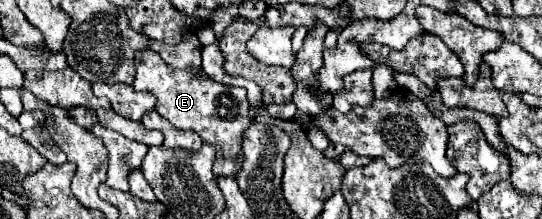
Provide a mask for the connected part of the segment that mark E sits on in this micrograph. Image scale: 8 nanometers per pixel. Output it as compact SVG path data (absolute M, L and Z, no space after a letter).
M150 48L136 54L136 78L132 84L136 90L144 90L156 96L156 112L168 118L180 130L196 132L204 144L212 144L216 150L214 176L236 176L242 168L242 132L252 124L248 116L248 98L244 88L226 86L206 76L202 68L172 70L158 52Z

